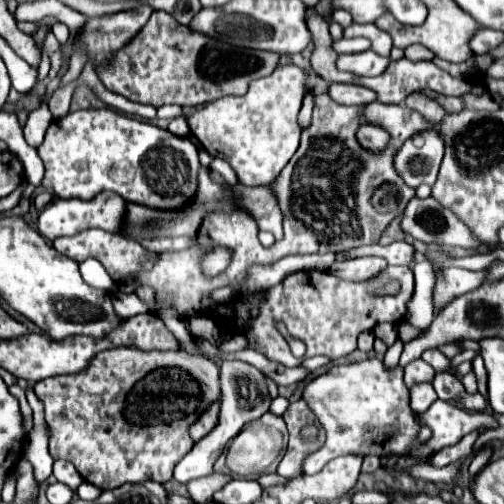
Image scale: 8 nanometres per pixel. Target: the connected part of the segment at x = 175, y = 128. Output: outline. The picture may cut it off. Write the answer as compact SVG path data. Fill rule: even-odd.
M177 117L177 119L173 119L173 121L169 123L167 129L169 129L171 133L179 135L179 137L185 137L185 135L189 133L189 125L187 125L187 119L185 119L185 117Z

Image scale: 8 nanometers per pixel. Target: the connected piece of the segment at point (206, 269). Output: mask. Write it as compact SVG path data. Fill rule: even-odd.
M213 247L201 257L201 271L207 277L215 277L227 269L227 263L231 263L231 251L223 247Z

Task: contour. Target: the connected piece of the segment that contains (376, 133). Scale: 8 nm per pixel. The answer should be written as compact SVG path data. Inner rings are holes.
M363 123L359 127L357 139L359 139L359 145L367 147L369 151L383 151L383 147L387 147L387 143L389 143L387 131L381 127L373 127L369 123Z

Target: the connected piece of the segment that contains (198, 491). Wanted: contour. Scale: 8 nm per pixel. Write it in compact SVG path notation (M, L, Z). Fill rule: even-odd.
M213 473L213 475L207 475L205 479L195 479L195 481L187 483L187 489L189 489L193 503L207 503L213 499L213 493L223 489L231 479L233 479L231 475Z

